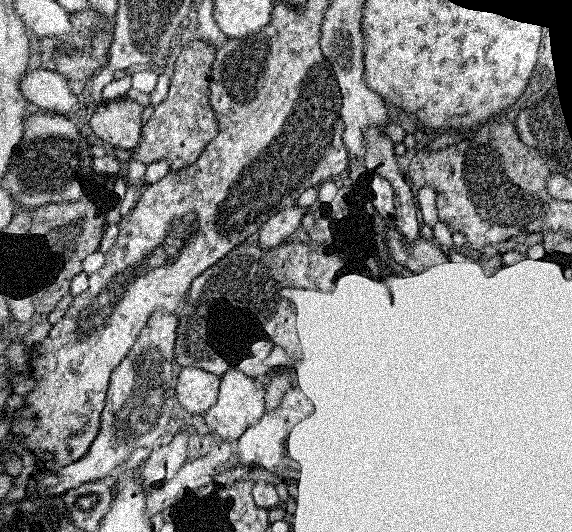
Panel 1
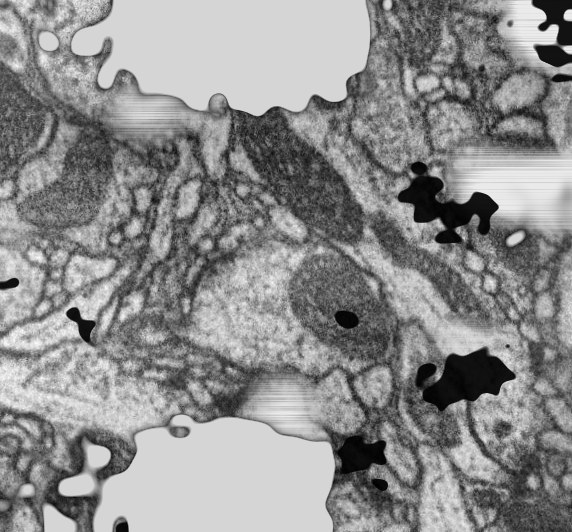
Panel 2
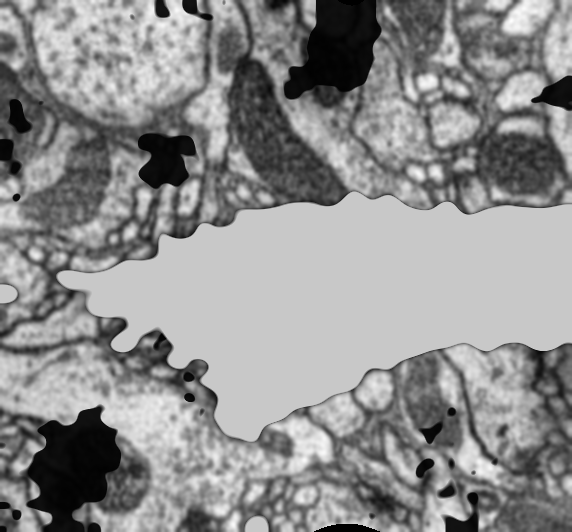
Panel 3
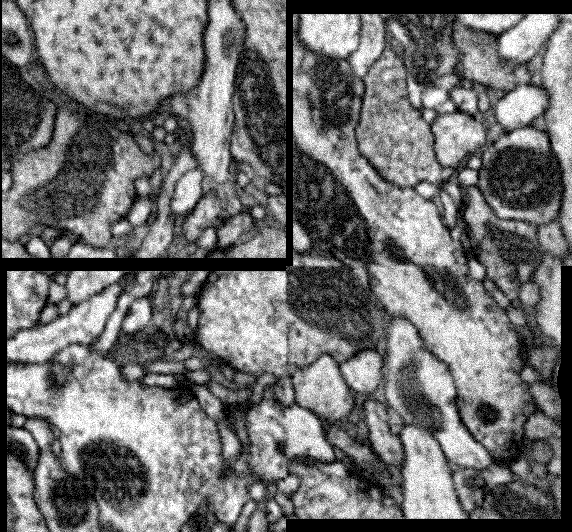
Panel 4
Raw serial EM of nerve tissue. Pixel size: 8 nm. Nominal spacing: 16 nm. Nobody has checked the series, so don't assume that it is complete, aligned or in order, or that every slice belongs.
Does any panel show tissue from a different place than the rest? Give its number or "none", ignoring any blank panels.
none

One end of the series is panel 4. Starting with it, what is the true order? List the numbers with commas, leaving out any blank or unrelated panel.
4, 2, 3, 1

